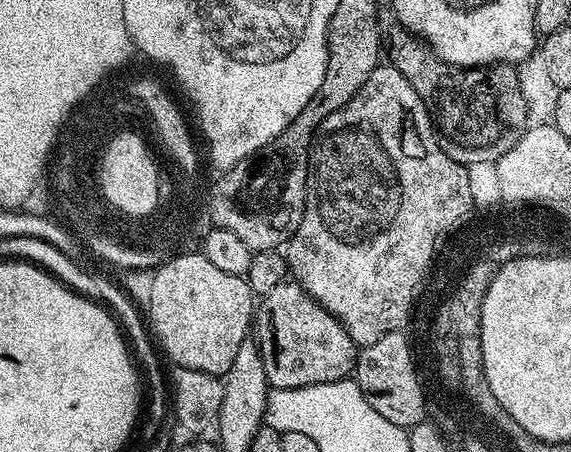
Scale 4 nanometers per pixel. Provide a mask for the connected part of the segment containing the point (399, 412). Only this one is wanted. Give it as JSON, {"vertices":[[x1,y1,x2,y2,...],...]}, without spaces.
{"vertices":[[385,333,381,341,373,341,373,345,358,352,353,372,353,378,369,405,373,405,385,421,393,421,393,425,404,429,415,427,426,417,427,405,424,399,420,399,421,381,417,381,417,375,412,374,407,348,408,342,403,335]]}

